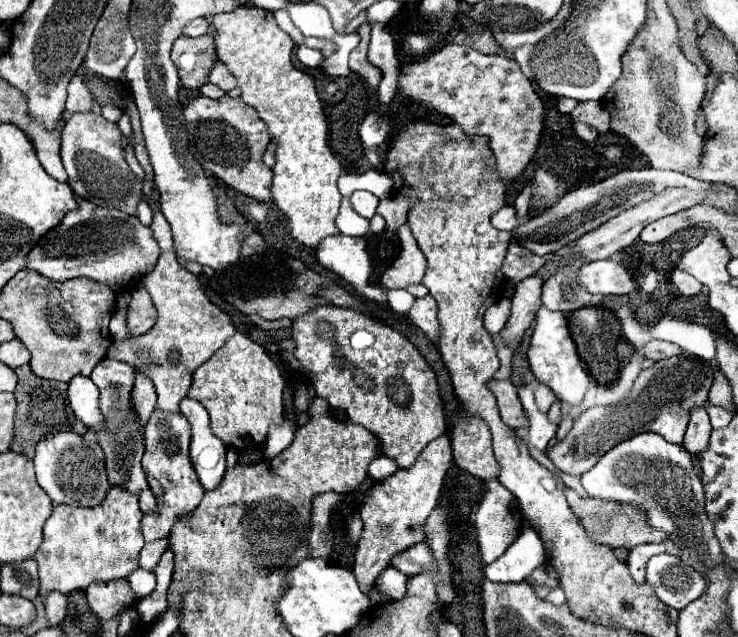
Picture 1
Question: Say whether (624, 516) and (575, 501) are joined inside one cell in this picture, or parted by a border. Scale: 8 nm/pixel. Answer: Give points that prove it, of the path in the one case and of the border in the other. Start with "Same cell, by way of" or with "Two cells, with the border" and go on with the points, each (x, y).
Same cell, by way of (599, 509)

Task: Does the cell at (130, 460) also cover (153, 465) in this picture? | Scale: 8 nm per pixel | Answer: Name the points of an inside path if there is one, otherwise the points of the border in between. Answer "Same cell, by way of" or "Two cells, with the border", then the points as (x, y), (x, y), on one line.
Two cells, with the border (144, 425), (145, 453), (142, 460), (142, 469), (144, 470), (144, 473), (147, 475)

